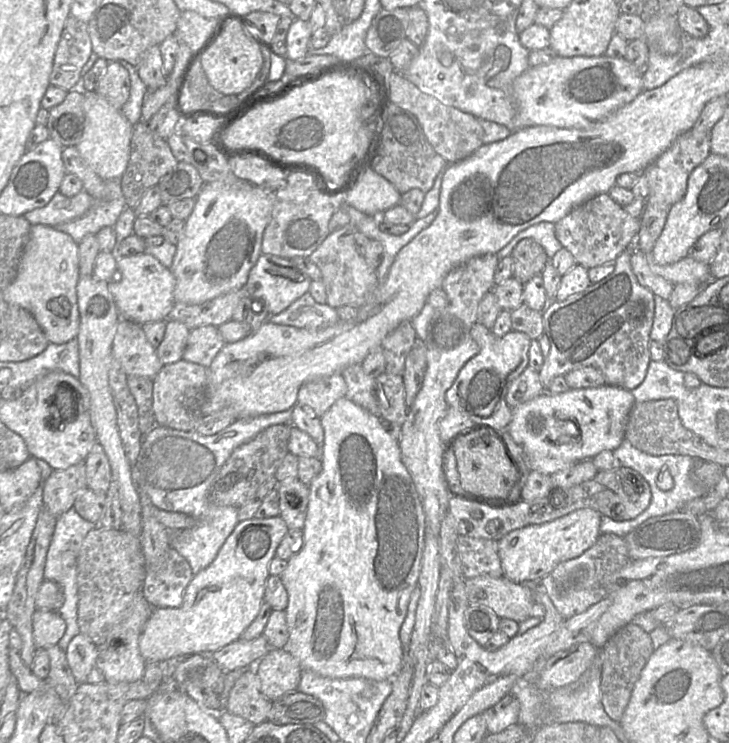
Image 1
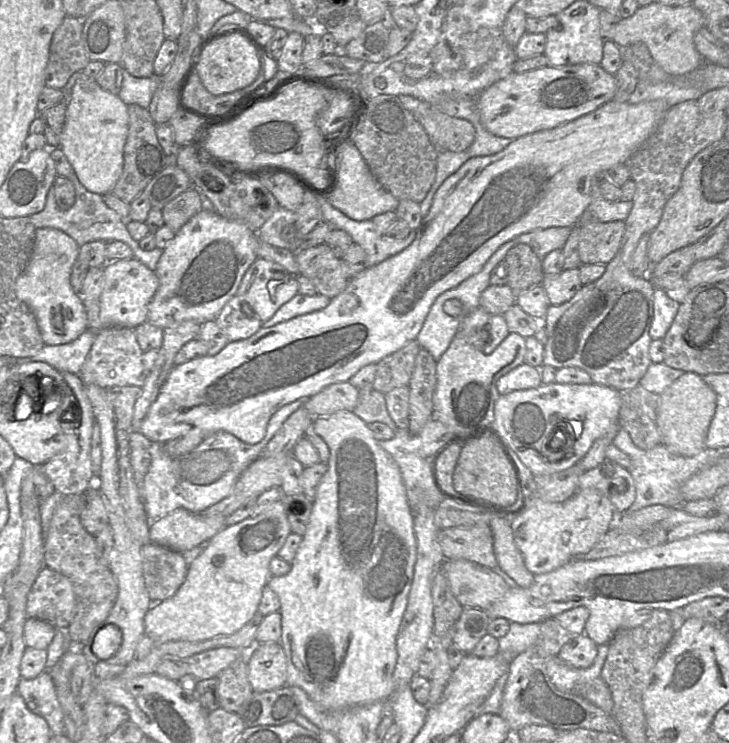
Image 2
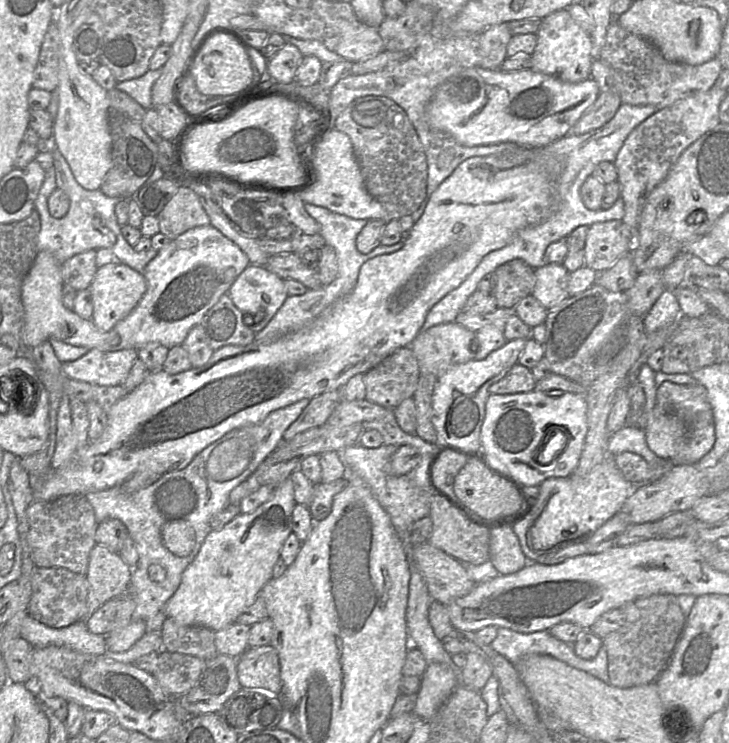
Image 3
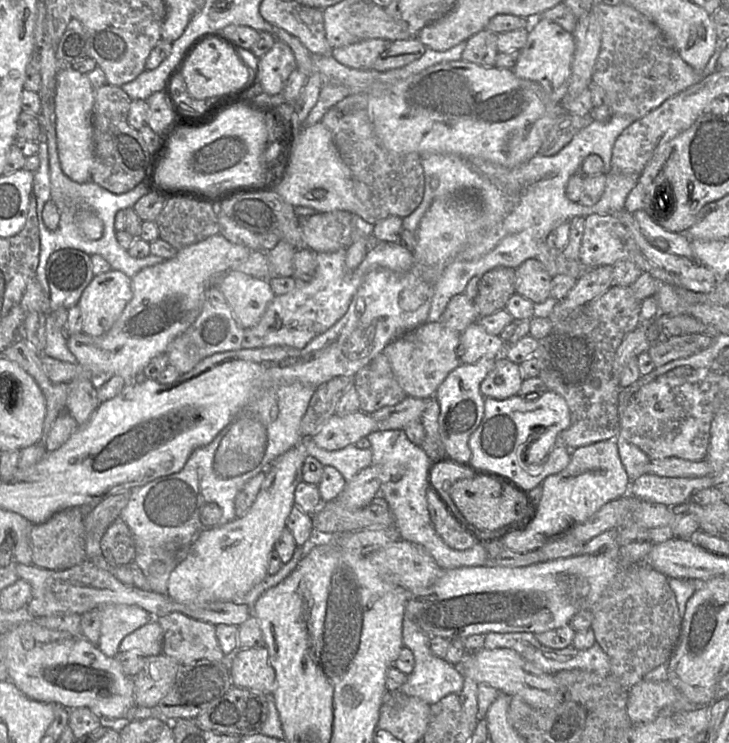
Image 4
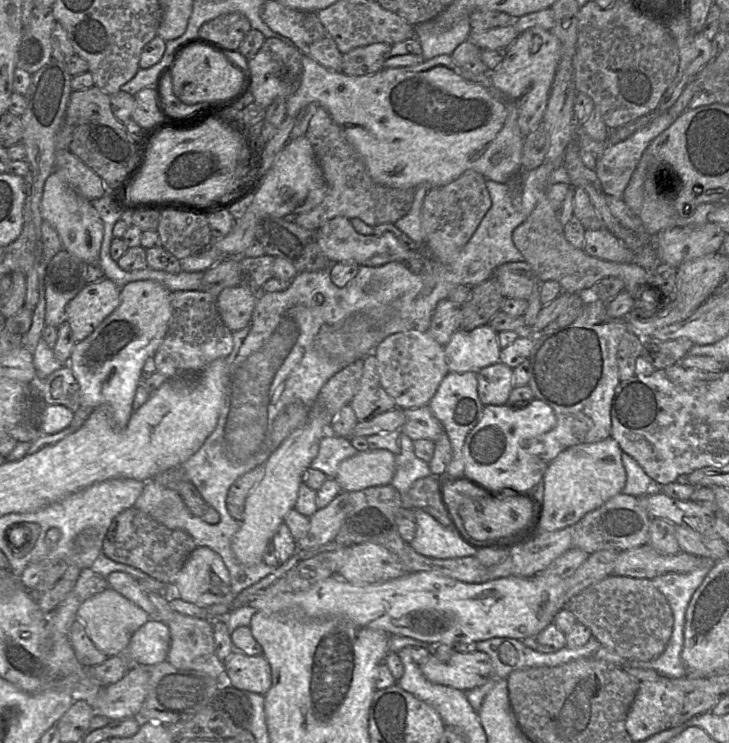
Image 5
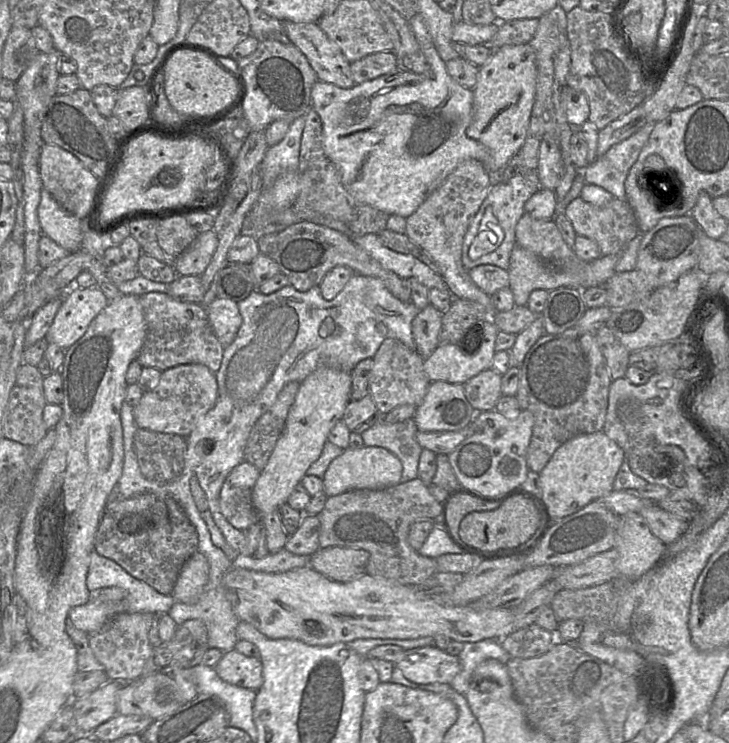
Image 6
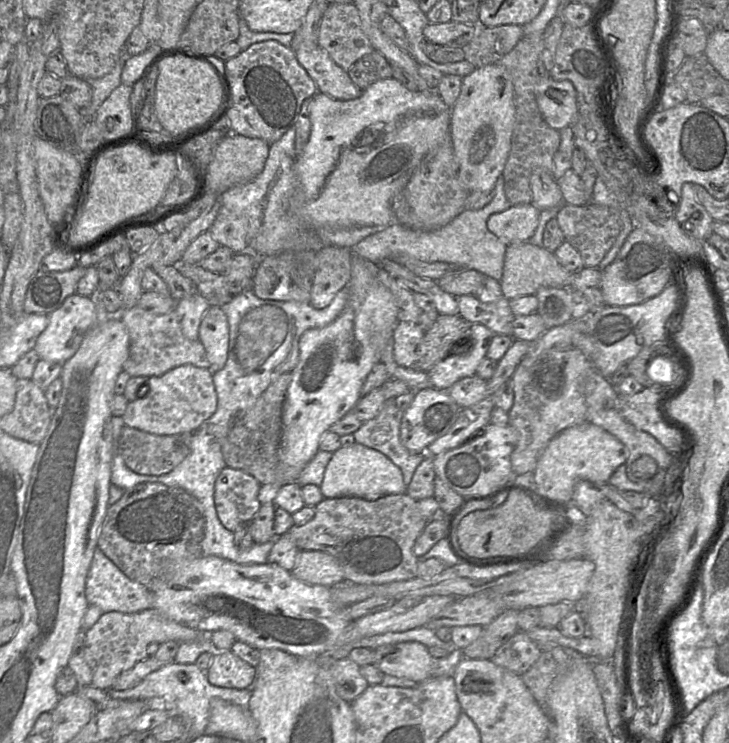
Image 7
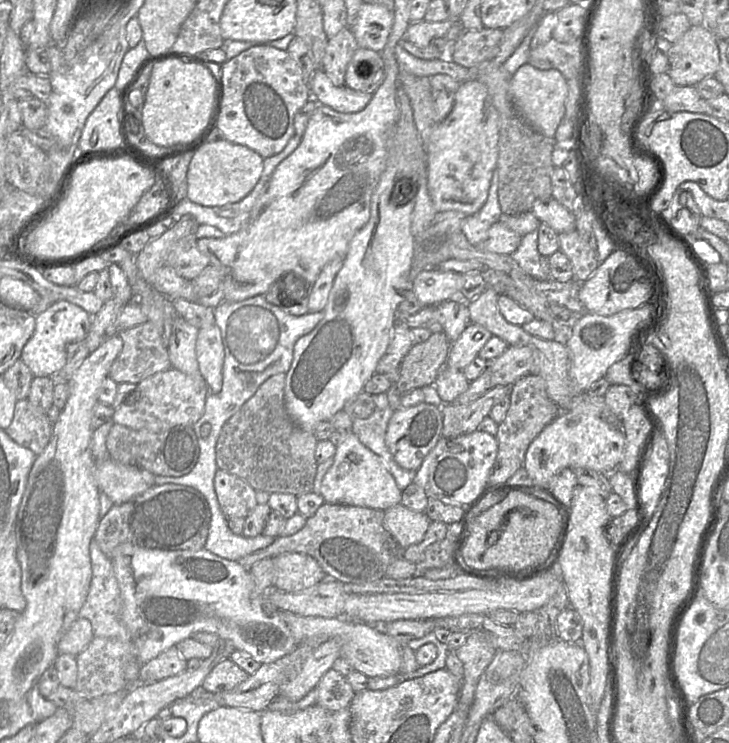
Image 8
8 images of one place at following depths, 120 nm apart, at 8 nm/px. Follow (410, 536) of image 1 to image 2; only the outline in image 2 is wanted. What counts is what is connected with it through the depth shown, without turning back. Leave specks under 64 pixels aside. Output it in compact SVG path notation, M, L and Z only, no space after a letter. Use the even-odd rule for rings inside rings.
M340 410L330 415L315 417L312 427L328 445L328 470L318 485L307 529L291 562L291 570L284 576L271 576L267 585L280 600L281 638L287 659L287 685L303 689L308 697L325 710L333 711L376 701L386 702L394 692L393 672L397 663L397 635L407 607L417 558L414 515L398 464L380 445L369 425L353 411Z

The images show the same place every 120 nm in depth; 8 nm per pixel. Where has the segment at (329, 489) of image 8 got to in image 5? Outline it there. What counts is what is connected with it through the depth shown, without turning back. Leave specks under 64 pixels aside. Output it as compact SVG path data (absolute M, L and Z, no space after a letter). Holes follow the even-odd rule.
M386 449L359 451L343 460L335 476L342 491L389 485L396 471L395 455Z

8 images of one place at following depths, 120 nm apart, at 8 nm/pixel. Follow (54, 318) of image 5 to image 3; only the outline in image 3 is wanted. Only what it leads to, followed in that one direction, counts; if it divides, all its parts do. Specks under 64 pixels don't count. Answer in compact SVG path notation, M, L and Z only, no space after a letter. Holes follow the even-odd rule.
M95 249L75 254L61 263L63 285L70 286L75 291L86 289L90 286L97 269Z

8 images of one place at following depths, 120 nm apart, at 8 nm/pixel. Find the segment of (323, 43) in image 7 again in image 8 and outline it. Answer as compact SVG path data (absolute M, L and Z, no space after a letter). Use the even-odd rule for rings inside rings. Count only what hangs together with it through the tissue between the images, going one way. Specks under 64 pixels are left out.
M347 26L328 39L322 69L334 85L346 85L346 69L357 49L356 40Z

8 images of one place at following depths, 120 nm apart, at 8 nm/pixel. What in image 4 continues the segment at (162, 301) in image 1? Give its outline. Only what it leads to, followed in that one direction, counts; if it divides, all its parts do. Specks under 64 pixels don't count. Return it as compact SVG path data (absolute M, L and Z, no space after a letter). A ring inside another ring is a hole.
M111 269L94 276L77 303L82 316L82 332L91 336L107 332L132 296L131 278L123 272Z

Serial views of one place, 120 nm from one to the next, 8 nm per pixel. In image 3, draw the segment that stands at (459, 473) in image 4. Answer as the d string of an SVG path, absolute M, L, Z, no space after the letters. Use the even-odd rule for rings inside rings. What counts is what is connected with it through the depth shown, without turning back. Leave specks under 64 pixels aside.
M452 450L443 451L435 461L430 474L433 490L441 493L454 506L459 501L454 493L456 475L464 467L467 458Z

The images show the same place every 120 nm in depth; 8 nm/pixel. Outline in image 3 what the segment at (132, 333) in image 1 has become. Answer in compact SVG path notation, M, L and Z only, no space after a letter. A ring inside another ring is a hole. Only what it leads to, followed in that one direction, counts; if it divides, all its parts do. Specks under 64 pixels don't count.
M135 348L102 351L90 349L75 361L62 363L62 372L70 379L100 386L122 385L138 358Z

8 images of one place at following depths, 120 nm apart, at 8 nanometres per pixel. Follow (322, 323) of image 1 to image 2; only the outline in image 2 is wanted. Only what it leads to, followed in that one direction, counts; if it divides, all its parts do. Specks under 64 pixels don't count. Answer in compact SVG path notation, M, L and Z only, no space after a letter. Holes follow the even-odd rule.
M298 293L288 302L284 303L269 320L262 322L261 327L273 327L292 318L324 309L331 300L321 294L310 296Z

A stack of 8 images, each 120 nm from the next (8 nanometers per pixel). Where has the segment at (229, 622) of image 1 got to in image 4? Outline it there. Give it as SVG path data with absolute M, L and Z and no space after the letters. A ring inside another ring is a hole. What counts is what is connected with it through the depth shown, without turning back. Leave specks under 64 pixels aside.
M301 442L278 456L264 471L265 480L259 494L241 517L211 528L202 529L187 548L187 556L169 575L167 596L187 605L201 605L212 602L235 602L242 600L247 593L268 575L268 560L274 544L286 526L286 520L294 504L296 486L302 480L302 467L307 452Z

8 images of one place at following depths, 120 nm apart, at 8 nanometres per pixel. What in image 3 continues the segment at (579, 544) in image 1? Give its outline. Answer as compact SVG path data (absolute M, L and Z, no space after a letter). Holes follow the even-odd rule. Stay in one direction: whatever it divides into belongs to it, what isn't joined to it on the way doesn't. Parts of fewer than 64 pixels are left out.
M612 456L603 460L583 476L573 473L566 477L548 478L539 485L539 494L528 515L513 526L513 531L528 562L543 563L544 559L560 549L583 542L590 534L612 518L633 490L613 462Z

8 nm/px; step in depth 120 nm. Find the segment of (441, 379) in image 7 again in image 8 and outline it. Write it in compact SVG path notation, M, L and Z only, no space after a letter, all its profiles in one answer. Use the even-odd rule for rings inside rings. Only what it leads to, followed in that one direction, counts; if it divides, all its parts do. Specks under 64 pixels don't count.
M470 322L459 338L451 344L445 366L462 371L478 356L479 351L492 336L485 327Z

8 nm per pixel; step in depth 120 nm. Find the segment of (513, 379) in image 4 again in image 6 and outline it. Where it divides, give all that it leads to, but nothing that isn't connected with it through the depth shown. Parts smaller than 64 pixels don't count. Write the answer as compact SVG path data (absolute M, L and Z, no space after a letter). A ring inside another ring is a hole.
M486 369L463 384L466 398L477 412L495 410L502 396L501 379L502 375Z

